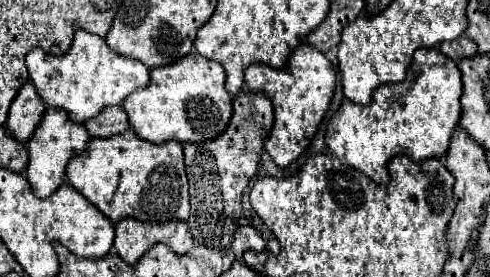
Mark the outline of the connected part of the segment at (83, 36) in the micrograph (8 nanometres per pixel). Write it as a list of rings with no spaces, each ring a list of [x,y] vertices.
[[[86,30],[74,34],[74,42],[66,56],[52,56],[42,48],[30,50],[26,68],[40,98],[52,108],[66,110],[68,118],[76,124],[94,118],[106,106],[120,106],[128,94],[150,84],[148,68],[142,62],[116,54],[108,48],[104,38]]]

